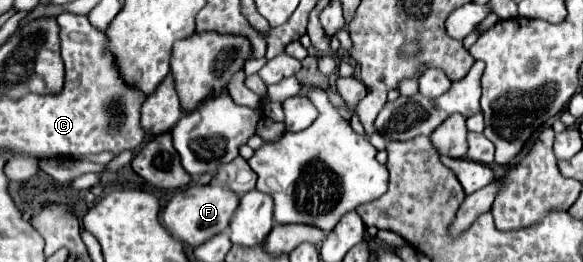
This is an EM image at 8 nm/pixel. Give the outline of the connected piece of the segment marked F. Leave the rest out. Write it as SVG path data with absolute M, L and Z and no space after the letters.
M192 184L184 190L180 190L178 194L174 194L174 198L168 202L168 206L162 212L162 220L164 226L168 228L168 232L182 240L184 244L190 246L198 246L204 240L212 238L214 234L220 234L228 228L230 218L234 214L234 210L240 204L240 196L228 188L220 188L220 186L202 186L202 184Z

